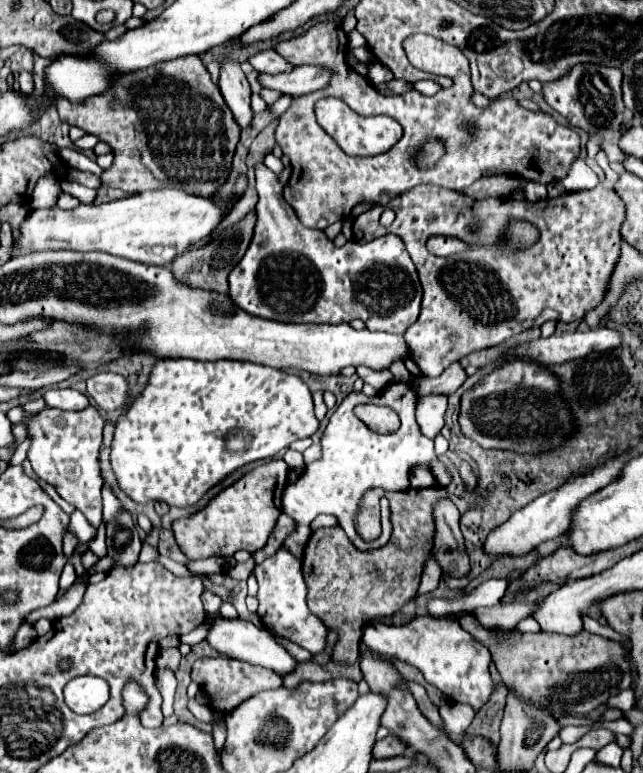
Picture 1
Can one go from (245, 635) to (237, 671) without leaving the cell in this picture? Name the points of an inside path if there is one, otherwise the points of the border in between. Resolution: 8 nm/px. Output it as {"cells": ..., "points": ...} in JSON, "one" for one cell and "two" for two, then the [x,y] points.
{"cells":"two","points":[[220,656],[224,655],[229,659],[239,660],[252,666],[272,669],[274,672],[277,672],[277,675],[283,677]]}

